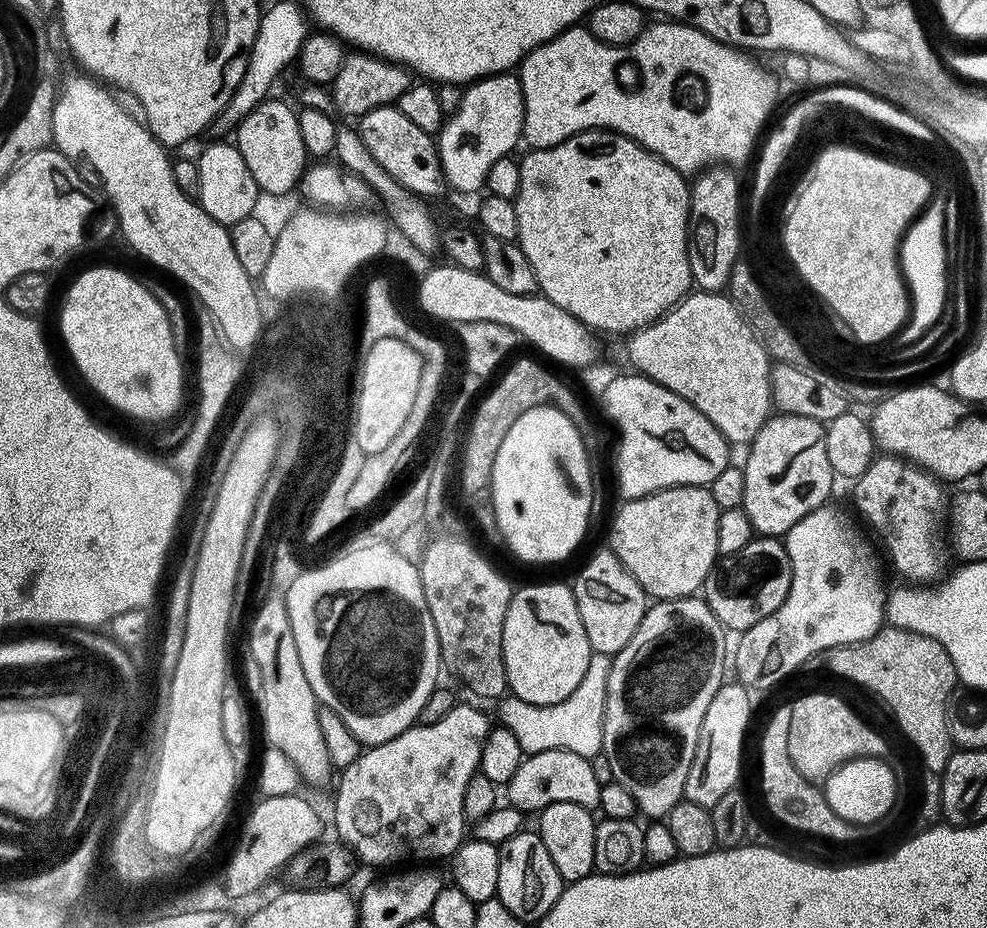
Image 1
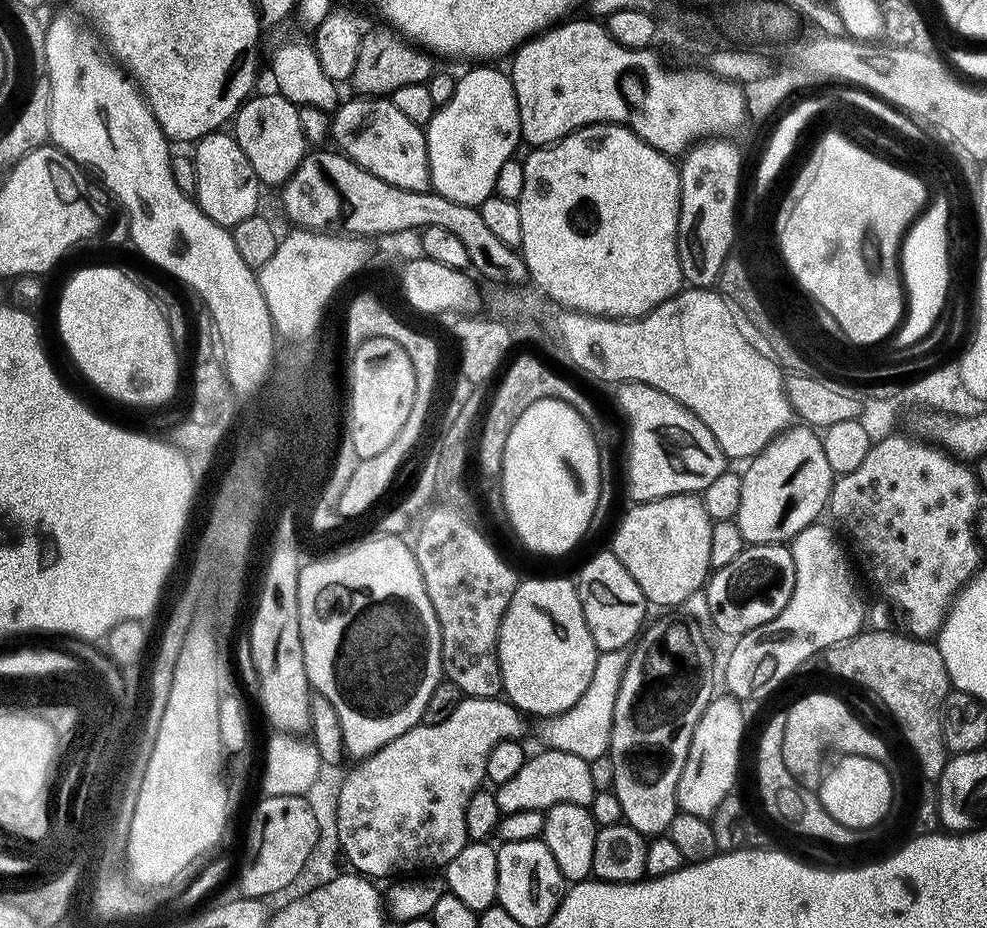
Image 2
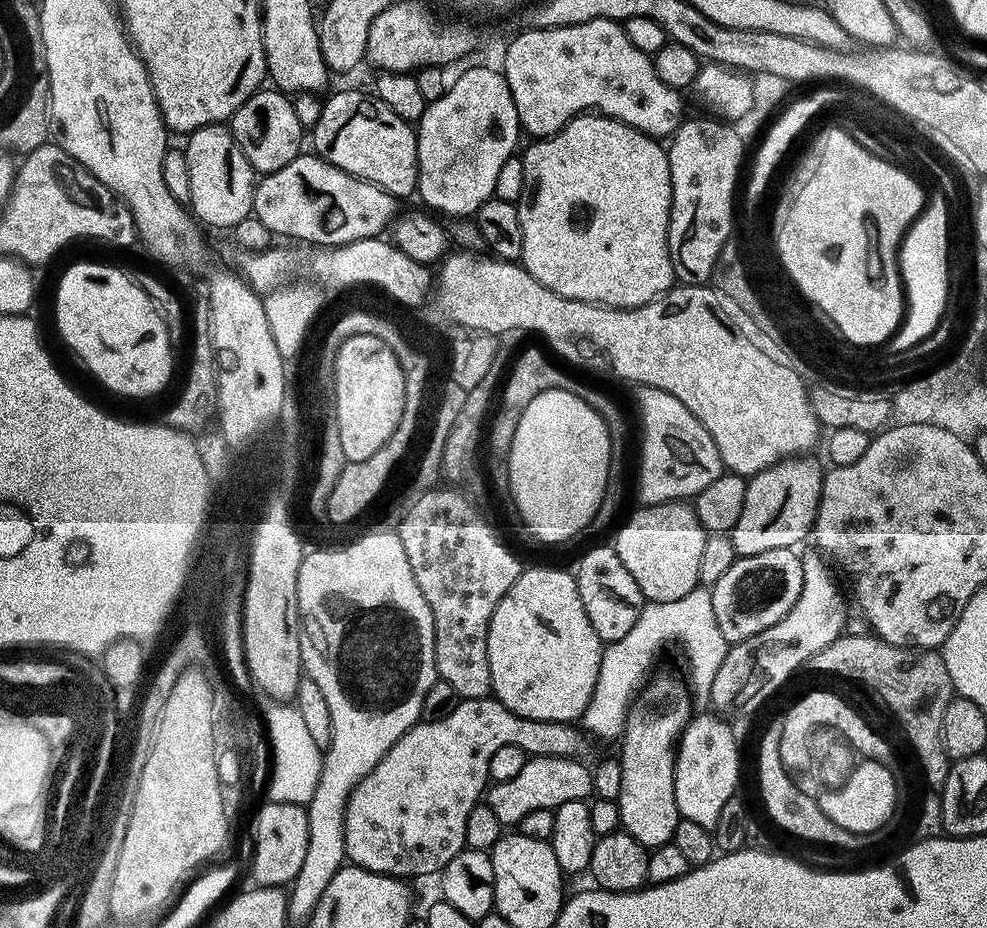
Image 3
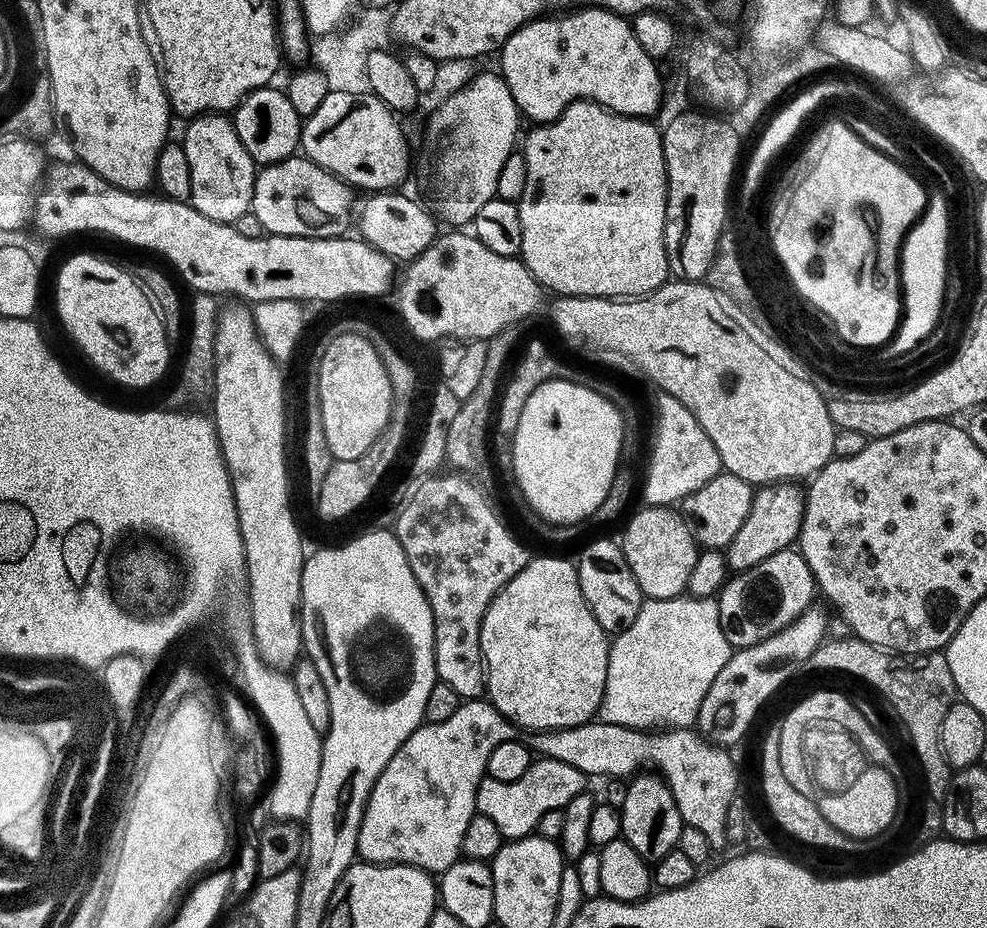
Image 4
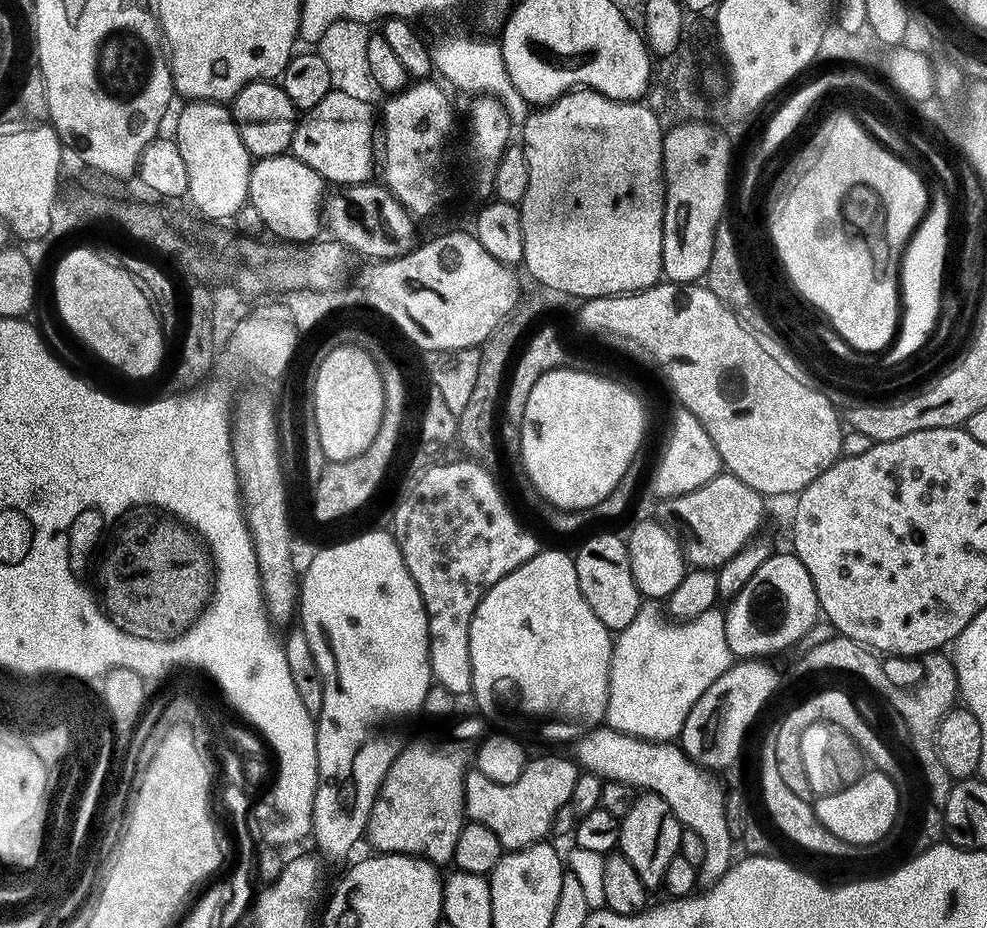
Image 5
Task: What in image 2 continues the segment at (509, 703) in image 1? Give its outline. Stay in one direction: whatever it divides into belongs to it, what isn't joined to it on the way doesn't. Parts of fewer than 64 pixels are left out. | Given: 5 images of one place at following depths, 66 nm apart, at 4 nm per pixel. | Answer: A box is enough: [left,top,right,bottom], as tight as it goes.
[540,651,629,762]

